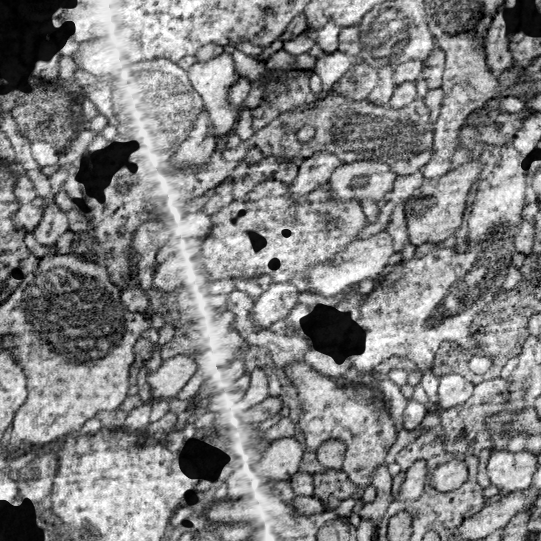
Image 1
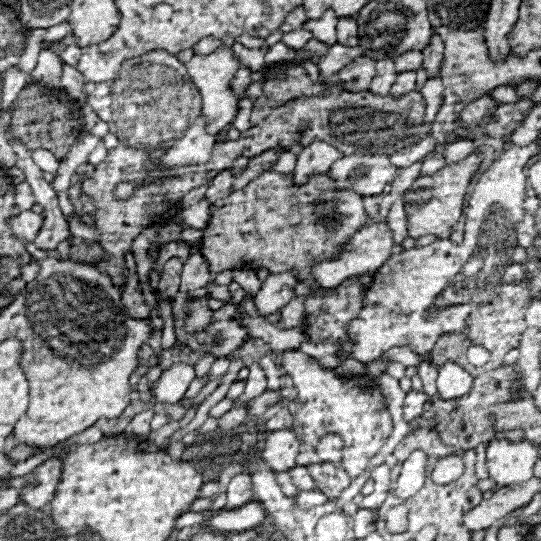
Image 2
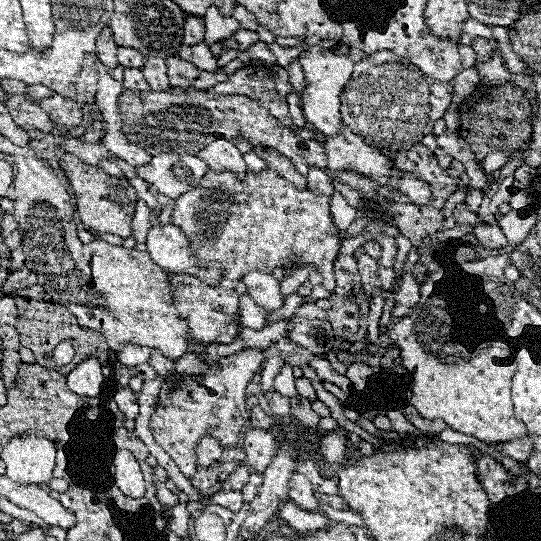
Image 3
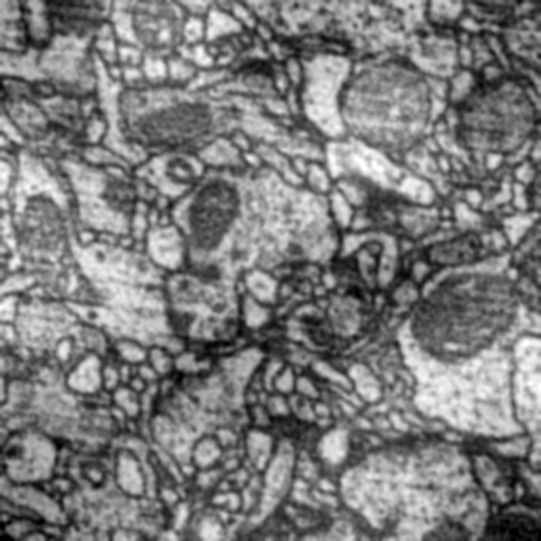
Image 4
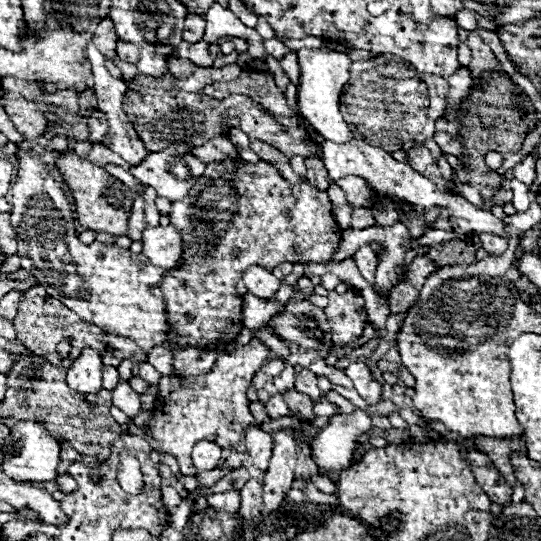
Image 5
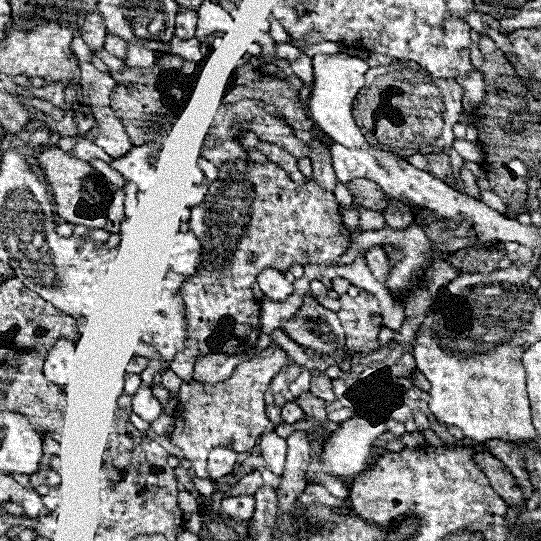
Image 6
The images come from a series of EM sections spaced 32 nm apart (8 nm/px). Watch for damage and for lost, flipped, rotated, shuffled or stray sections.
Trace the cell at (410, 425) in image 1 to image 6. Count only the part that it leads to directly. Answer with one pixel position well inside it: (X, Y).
(145, 406)

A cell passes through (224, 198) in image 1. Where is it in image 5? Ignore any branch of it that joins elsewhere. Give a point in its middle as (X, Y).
(317, 174)

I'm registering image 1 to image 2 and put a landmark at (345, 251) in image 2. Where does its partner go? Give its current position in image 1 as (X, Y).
(347, 258)

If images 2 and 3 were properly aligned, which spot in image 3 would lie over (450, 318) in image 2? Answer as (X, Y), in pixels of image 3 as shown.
(90, 318)

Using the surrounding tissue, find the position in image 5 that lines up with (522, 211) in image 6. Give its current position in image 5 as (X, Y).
(496, 202)

